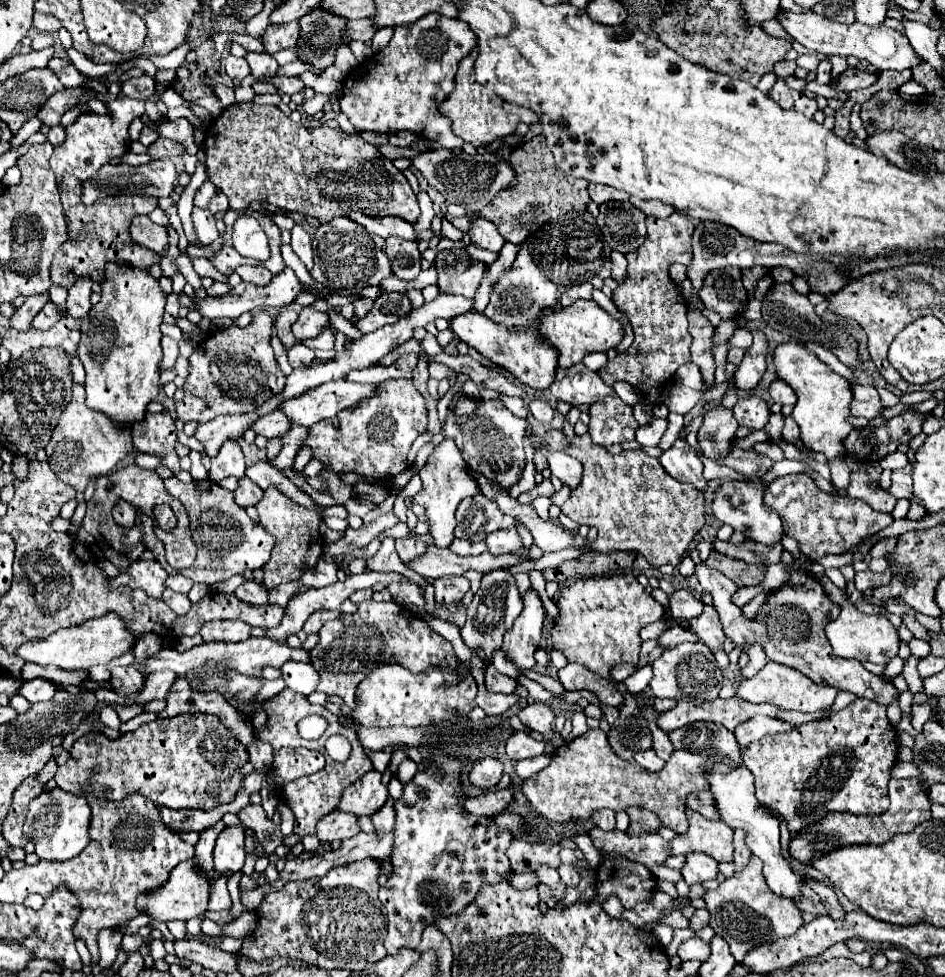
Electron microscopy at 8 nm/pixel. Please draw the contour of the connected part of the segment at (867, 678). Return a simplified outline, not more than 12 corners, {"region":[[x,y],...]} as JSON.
{"region":[[696,565],[736,647],[888,707],[892,683],[832,653],[840,615],[818,579],[792,573],[754,621],[724,573]]}

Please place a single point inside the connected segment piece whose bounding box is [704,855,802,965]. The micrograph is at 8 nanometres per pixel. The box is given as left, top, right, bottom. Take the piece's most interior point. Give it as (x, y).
(742, 911)

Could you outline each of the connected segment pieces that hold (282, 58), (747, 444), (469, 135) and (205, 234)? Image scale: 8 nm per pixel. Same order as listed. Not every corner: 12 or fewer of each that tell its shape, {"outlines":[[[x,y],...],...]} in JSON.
{"outlines":[[[297,47],[284,49],[273,57],[279,66],[297,60]],[[765,430],[750,433],[745,438],[734,436],[731,447],[753,448],[768,440]],[[476,49],[460,61],[440,105],[452,131],[478,149],[514,133],[532,109],[476,83]],[[194,207],[194,231],[202,245],[216,237],[216,217]]]}

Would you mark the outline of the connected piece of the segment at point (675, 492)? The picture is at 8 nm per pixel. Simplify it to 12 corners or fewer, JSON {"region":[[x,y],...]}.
{"region":[[552,429],[584,467],[561,512],[598,531],[596,553],[680,563],[704,493],[646,451],[610,455]]}

